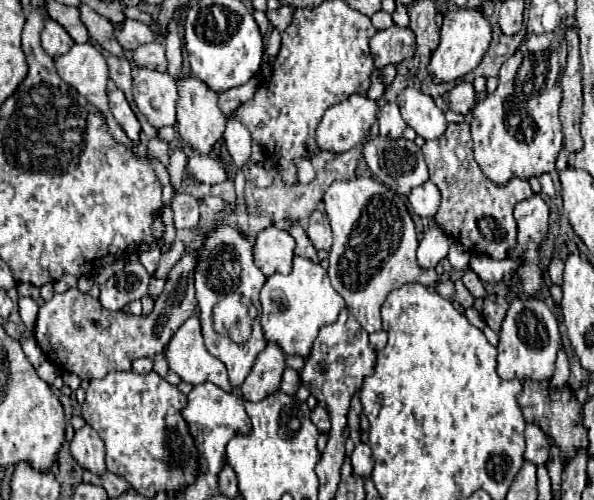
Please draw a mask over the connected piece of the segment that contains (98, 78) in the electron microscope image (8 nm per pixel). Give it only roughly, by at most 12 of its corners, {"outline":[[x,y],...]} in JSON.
{"outline":[[74,44],[56,60],[66,84],[104,114],[118,142],[126,138],[108,112],[108,66],[92,44]]}

